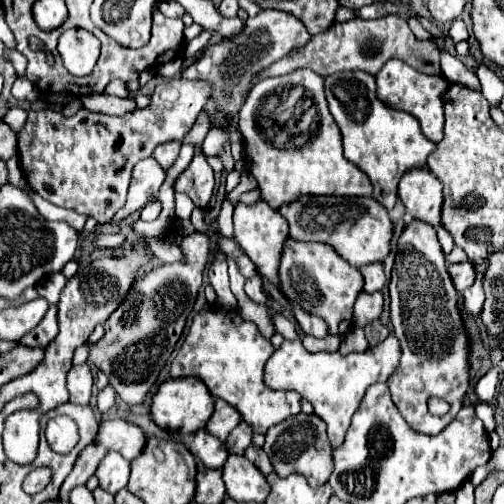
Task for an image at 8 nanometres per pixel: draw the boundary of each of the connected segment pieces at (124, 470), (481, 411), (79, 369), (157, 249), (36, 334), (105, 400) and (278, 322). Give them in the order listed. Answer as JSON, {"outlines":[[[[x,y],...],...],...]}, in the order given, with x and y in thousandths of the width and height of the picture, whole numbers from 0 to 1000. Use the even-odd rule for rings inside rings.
{"outlines":[[[[222,895],[214,899],[194,931],[190,931],[190,946],[198,954],[198,966],[210,970],[214,978],[230,978],[242,966],[250,966],[254,958],[254,938],[258,938],[258,915],[250,915],[238,899]]],[[[948,800],[944,804],[944,825],[958,837],[966,857],[980,855],[984,839],[980,831],[980,815],[972,804],[964,800]]],[[[171,720],[147,724],[135,740],[135,776],[139,776],[139,800],[175,804],[179,776],[183,776],[183,740]]],[[[286,468],[296,492],[310,512],[323,522],[345,522],[363,516],[363,504],[355,488],[335,486],[325,476]]],[[[99,609],[87,633],[75,649],[67,649],[52,669],[44,669],[36,681],[52,688],[91,688],[107,669],[115,665],[115,633],[111,633],[111,609]]],[[[218,764],[210,772],[202,772],[194,780],[194,815],[210,819],[226,804],[226,788],[230,788],[230,780],[226,780],[226,772],[218,772]]],[[[540,621],[540,645],[544,645],[544,653],[563,669],[563,673],[583,673],[583,669],[591,669],[587,665],[587,653],[579,649],[579,641],[563,629],[563,625],[556,625],[556,621]]]]}

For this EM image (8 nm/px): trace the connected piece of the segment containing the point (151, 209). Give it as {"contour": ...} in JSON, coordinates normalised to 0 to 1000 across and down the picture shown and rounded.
{"contour":[[[312,397],[298,399],[292,407],[280,417],[278,433],[286,438],[300,440],[313,433],[321,417],[319,403]]]}

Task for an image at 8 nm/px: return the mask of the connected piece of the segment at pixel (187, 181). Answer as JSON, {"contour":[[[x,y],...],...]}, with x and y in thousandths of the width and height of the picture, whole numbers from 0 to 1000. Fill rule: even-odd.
{"contour":[[[389,296],[373,335],[361,339],[357,351],[345,359],[345,379],[369,383],[397,415],[413,411],[425,379],[425,343],[397,296]]]}

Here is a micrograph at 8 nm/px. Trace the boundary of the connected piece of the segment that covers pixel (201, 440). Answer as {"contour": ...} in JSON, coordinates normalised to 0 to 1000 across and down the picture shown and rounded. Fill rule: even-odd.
{"contour":[[[397,851],[385,863],[377,895],[385,899],[385,907],[393,907],[417,931],[437,931],[448,919],[452,903],[456,903],[448,883],[437,871],[429,871],[425,863],[417,863],[413,855],[405,855],[405,851]]]}

